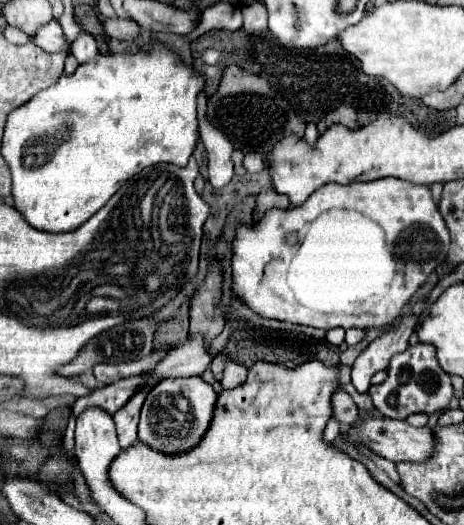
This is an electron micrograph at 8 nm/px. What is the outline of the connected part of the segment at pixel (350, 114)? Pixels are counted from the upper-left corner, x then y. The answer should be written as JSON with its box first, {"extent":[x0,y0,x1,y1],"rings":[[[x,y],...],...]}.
{"extent":[327,104,357,128],"rings":[[[341,104],[327,114],[327,126],[343,124],[347,128],[357,128],[357,110],[351,104]]]}

